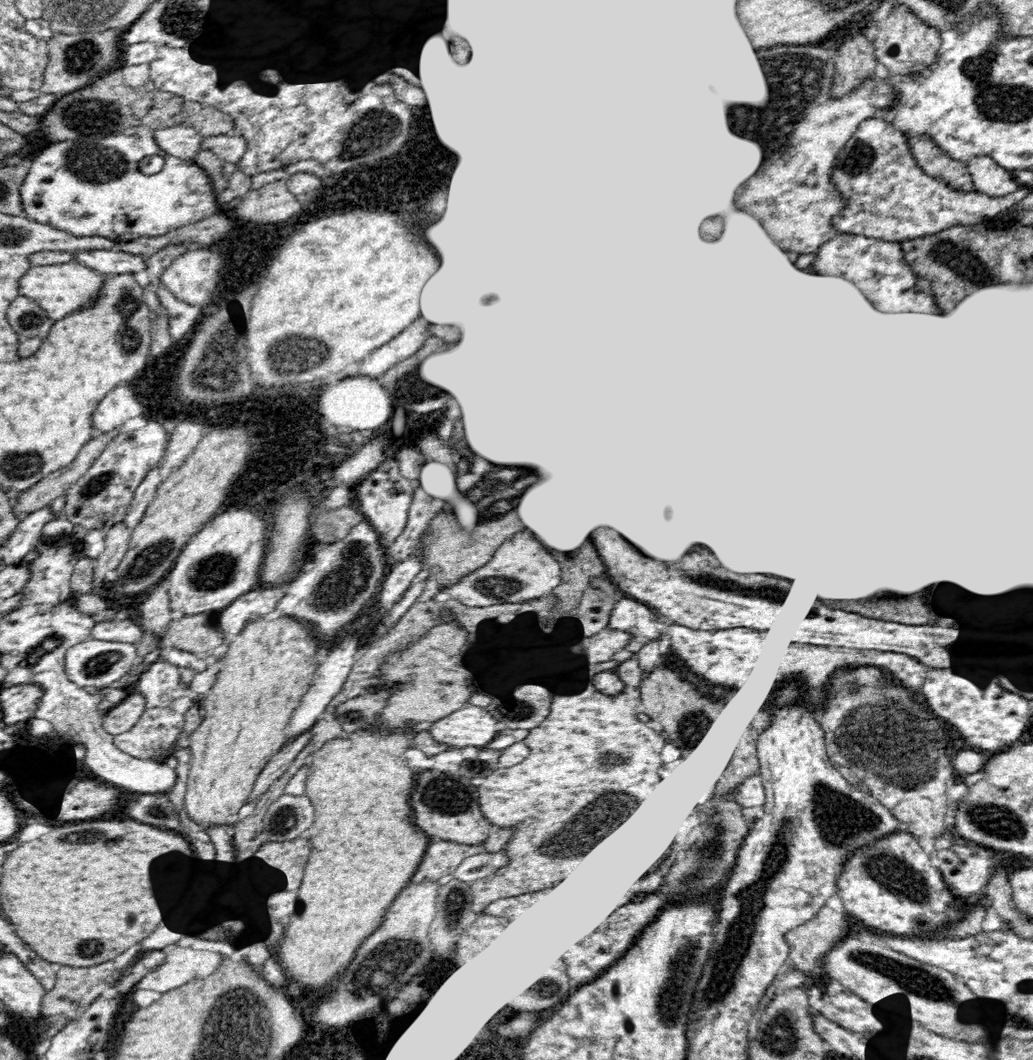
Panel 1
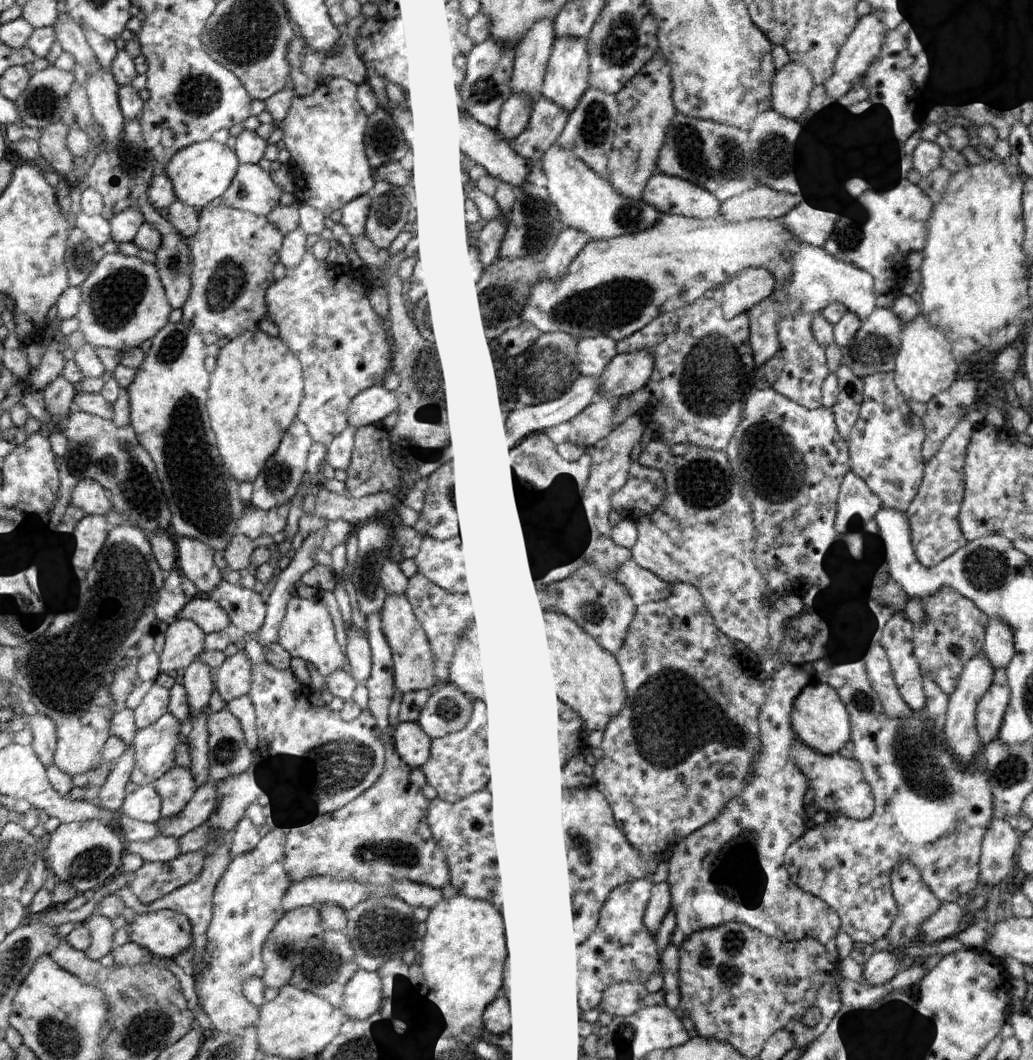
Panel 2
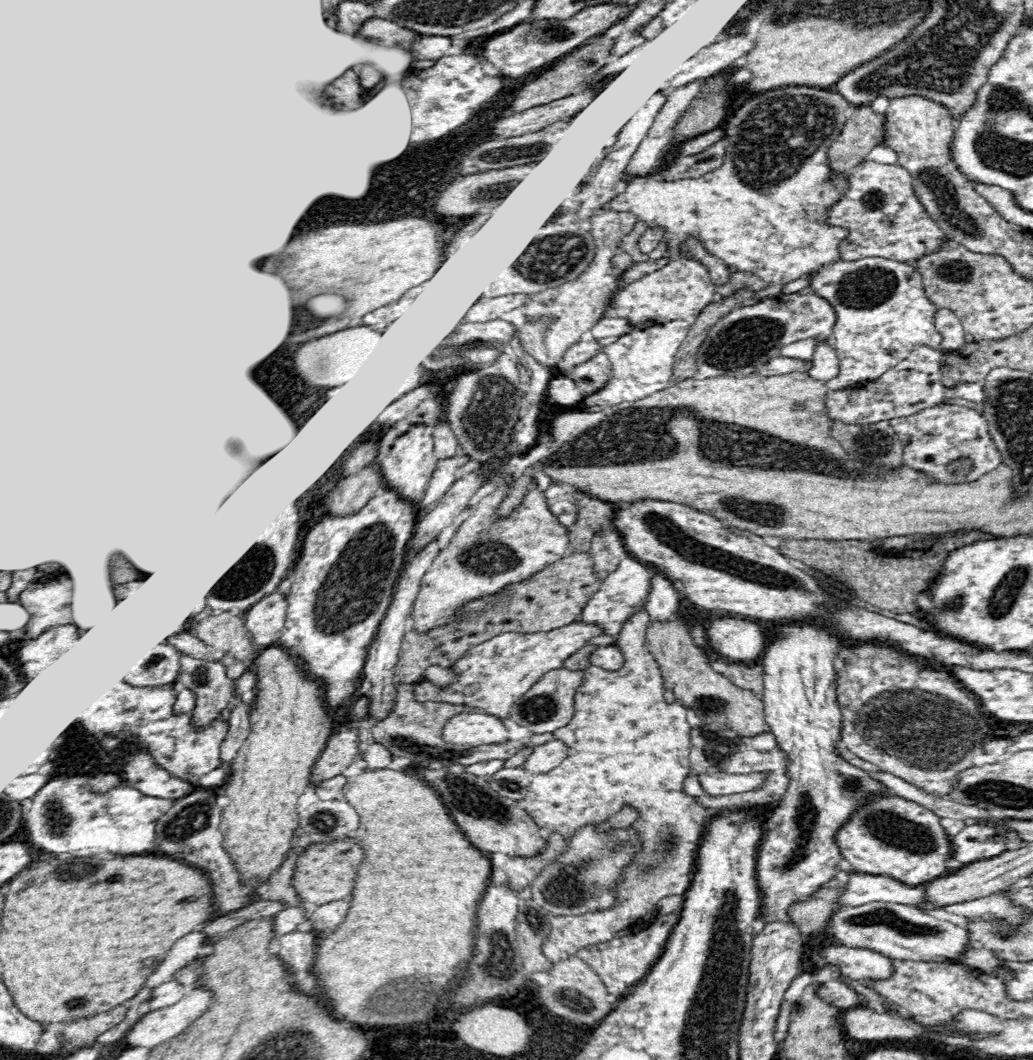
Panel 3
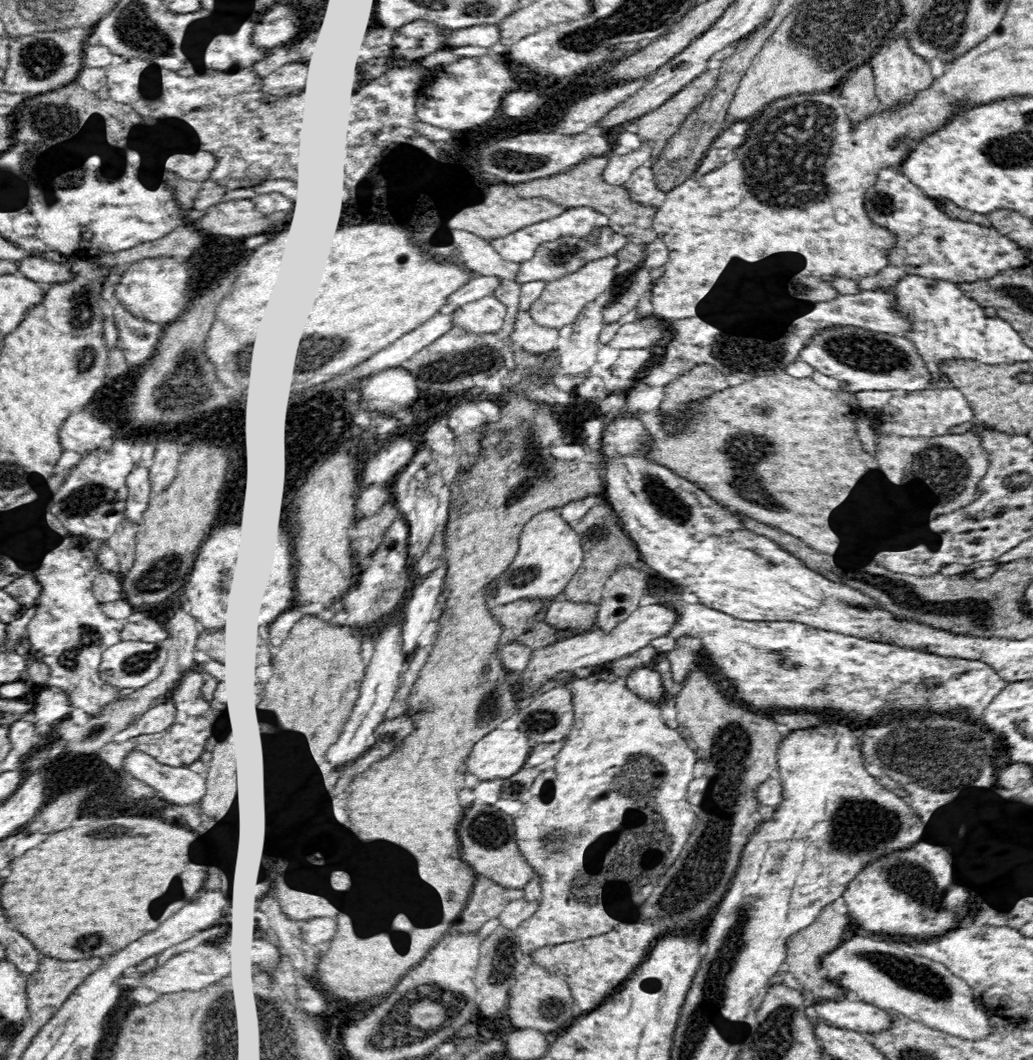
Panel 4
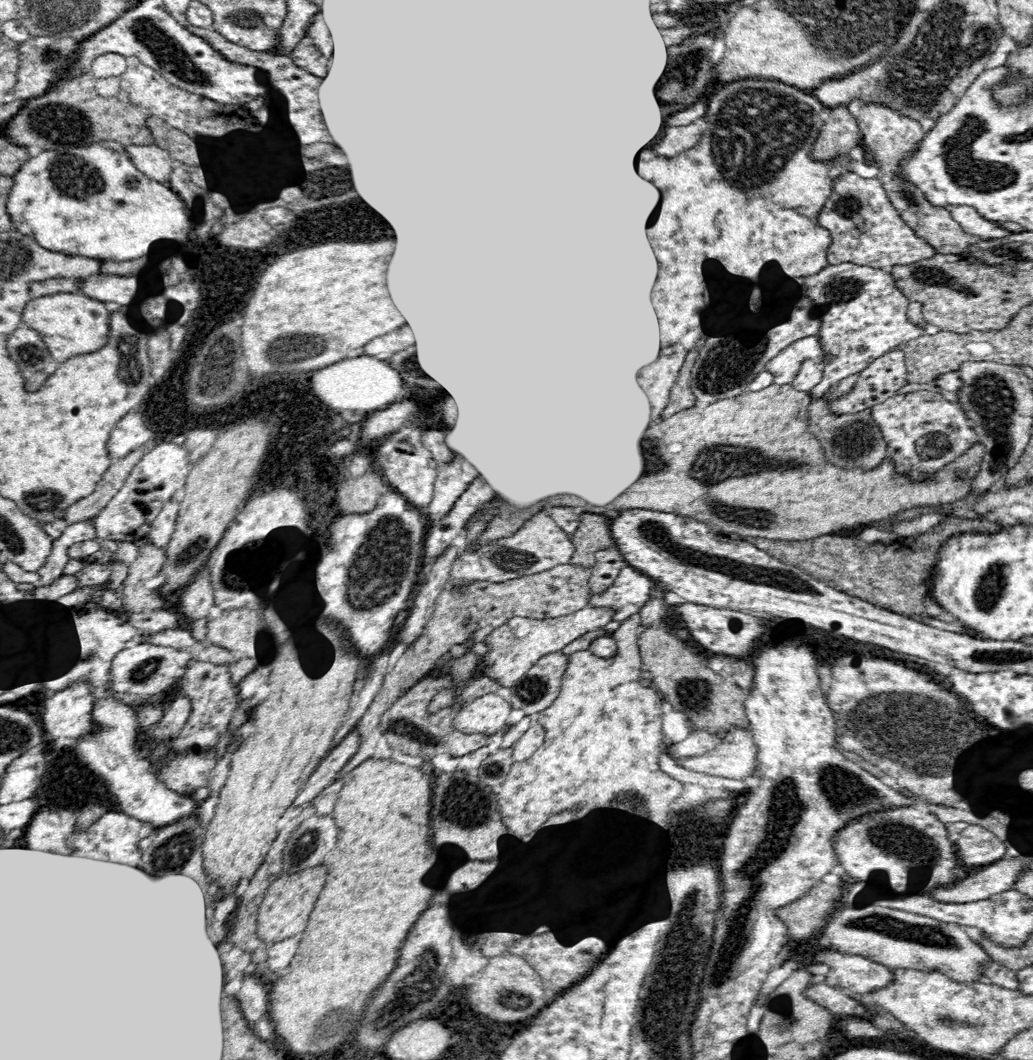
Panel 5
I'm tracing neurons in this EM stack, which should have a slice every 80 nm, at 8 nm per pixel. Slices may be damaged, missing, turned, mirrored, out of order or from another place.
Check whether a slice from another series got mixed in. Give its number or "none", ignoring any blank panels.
2

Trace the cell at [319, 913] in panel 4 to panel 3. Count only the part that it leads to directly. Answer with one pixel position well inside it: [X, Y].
[325, 868]

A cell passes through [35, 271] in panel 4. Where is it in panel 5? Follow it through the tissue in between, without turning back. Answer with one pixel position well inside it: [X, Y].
[122, 290]

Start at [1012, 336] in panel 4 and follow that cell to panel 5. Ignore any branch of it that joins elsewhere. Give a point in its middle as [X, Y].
[864, 318]

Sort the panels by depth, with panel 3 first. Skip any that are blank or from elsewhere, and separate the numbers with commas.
3, 5, 1, 4

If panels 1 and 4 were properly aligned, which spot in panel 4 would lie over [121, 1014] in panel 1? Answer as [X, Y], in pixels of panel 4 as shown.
[111, 1012]

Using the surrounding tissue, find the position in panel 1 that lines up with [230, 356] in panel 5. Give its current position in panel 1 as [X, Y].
[235, 342]

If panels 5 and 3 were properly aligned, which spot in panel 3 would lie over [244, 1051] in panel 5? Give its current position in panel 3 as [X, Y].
[291, 1010]

